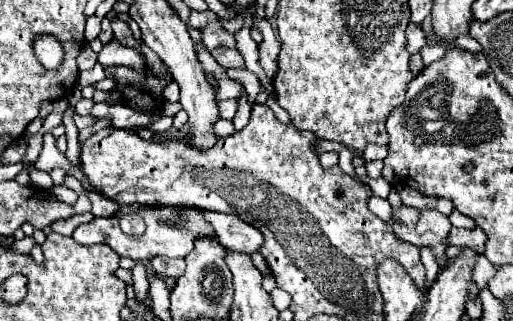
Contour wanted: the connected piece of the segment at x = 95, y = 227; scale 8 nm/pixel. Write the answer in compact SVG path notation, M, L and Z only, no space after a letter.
M167 206L167 208L137 208L137 214L145 220L147 228L141 236L127 236L121 226L119 218L95 218L87 224L81 224L73 238L79 244L91 246L91 244L107 244L111 246L119 256L129 256L133 260L147 260L155 256L169 256L169 258L185 258L193 250L193 242L201 236L215 238L213 226L203 218L203 212L199 208L183 208L183 206Z

